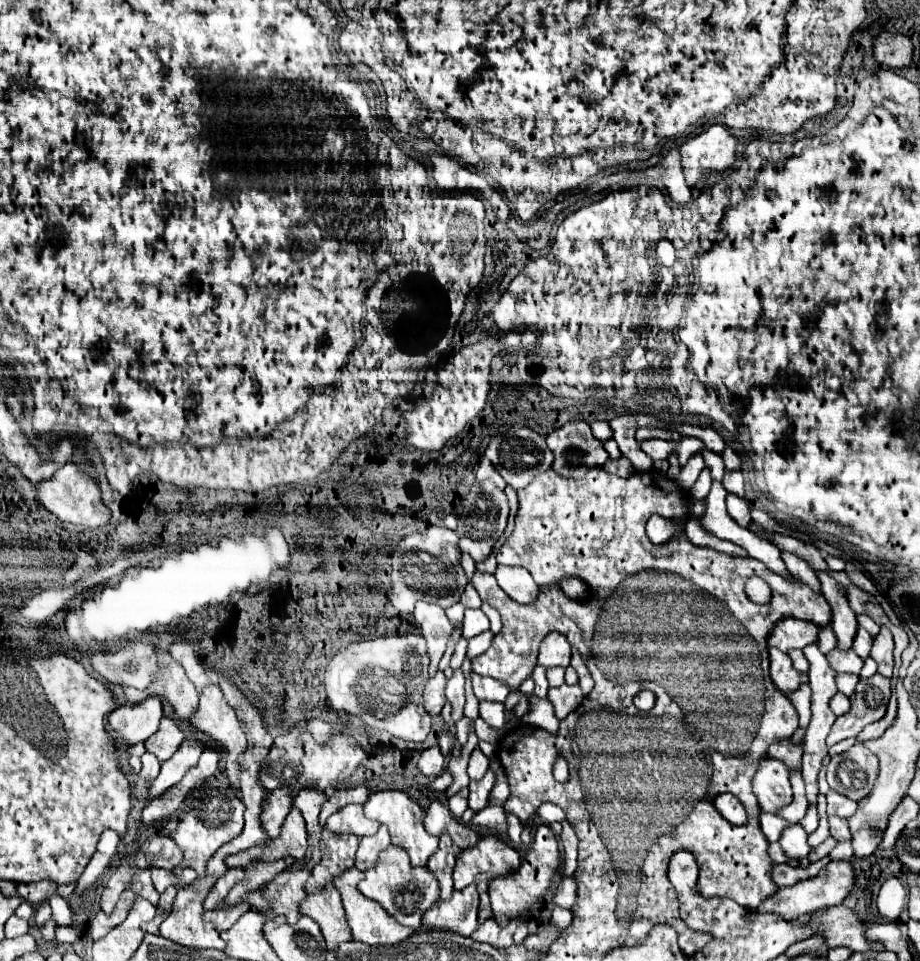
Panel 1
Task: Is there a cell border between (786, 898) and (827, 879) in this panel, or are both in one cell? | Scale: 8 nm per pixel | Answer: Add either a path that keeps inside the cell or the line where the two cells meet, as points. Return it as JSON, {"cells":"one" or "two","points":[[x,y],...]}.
{"cells":"one","points":[[805,890]]}

